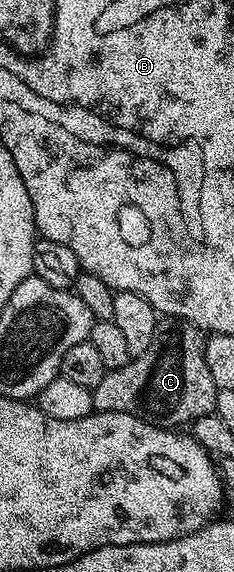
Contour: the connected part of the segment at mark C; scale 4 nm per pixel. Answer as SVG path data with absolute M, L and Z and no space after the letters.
M164 317L154 329L150 346L113 371L105 370L102 381L92 388L92 406L98 411L130 413L156 427L180 429L196 419L213 414L218 390L206 365L206 335L185 319Z

